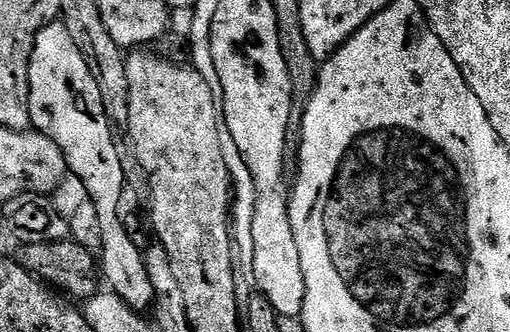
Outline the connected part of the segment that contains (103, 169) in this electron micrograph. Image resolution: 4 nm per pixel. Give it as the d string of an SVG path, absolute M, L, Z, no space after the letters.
M54 21L42 29L35 37L33 52L29 58L29 121L34 131L40 131L59 149L65 158L66 168L85 186L88 202L92 203L95 213L99 217L99 271L107 282L108 290L114 291L128 307L137 309L153 302L153 286L151 277L147 277L145 257L142 248L137 248L135 240L129 236L125 223L121 220L121 194L125 191L125 171L121 168L121 159L117 156L117 149L113 145L114 128L105 116L101 94L97 85L97 76L88 61L81 55L79 45L75 45L75 37L65 27L64 22Z

